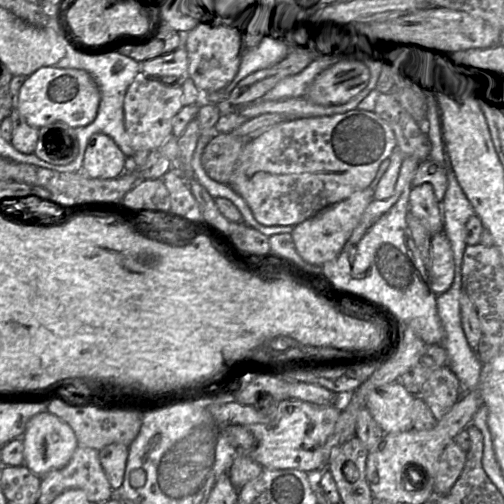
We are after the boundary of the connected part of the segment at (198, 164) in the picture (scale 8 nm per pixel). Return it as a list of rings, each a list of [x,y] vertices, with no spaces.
[[[200,135],[196,149],[192,157],[192,167],[194,171],[194,178],[207,190],[213,198],[226,198],[230,200],[239,210],[243,217],[243,223],[251,228],[261,232],[270,237],[276,234],[291,234],[295,226],[264,226],[254,218],[252,211],[246,201],[237,194],[229,185],[221,184],[212,180],[205,172],[201,157],[202,153],[212,138],[212,135]]]

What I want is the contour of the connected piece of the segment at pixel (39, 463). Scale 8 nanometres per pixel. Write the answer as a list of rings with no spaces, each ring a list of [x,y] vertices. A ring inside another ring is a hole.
[[[48,411],[33,416],[26,424],[23,441],[23,458],[34,474],[44,476],[52,470],[65,467],[78,447],[78,440],[72,428],[62,419]]]

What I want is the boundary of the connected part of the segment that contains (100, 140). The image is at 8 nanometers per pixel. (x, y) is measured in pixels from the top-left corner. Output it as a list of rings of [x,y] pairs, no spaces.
[[[93,134],[87,143],[82,172],[93,179],[114,179],[124,173],[126,156],[109,136]]]

